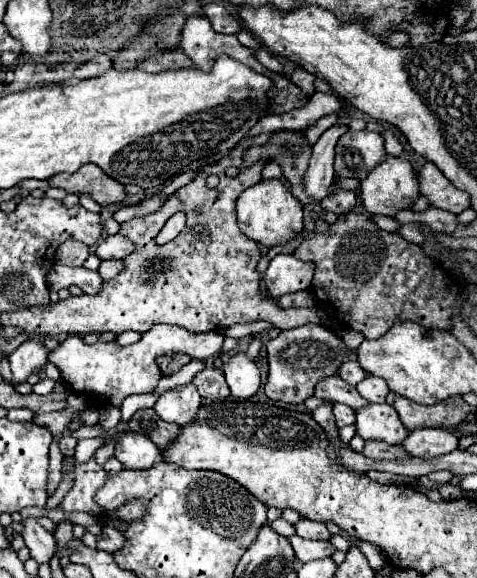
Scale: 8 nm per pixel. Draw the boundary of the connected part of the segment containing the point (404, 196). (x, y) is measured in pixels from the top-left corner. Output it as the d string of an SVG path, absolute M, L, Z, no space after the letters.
M388 156L362 180L362 204L370 214L394 218L400 210L412 208L418 194L414 170L402 158Z

